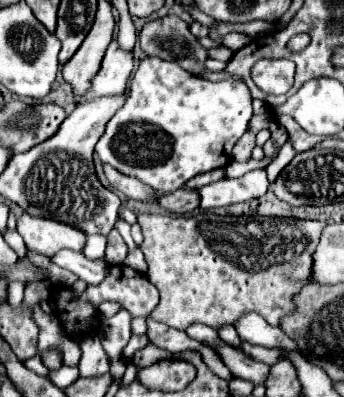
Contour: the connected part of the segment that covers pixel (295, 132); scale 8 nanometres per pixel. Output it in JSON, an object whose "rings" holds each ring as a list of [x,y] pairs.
{"rings":[[[276,114],[276,118],[278,118],[278,124],[282,124],[282,126],[288,130],[288,136],[290,136],[290,140],[292,140],[292,144],[294,144],[294,148],[296,148],[298,152],[310,150],[316,142],[322,140],[322,136],[312,136],[312,134],[304,132],[304,130],[298,126],[298,122],[296,122],[294,118],[290,118],[290,116]]]}

